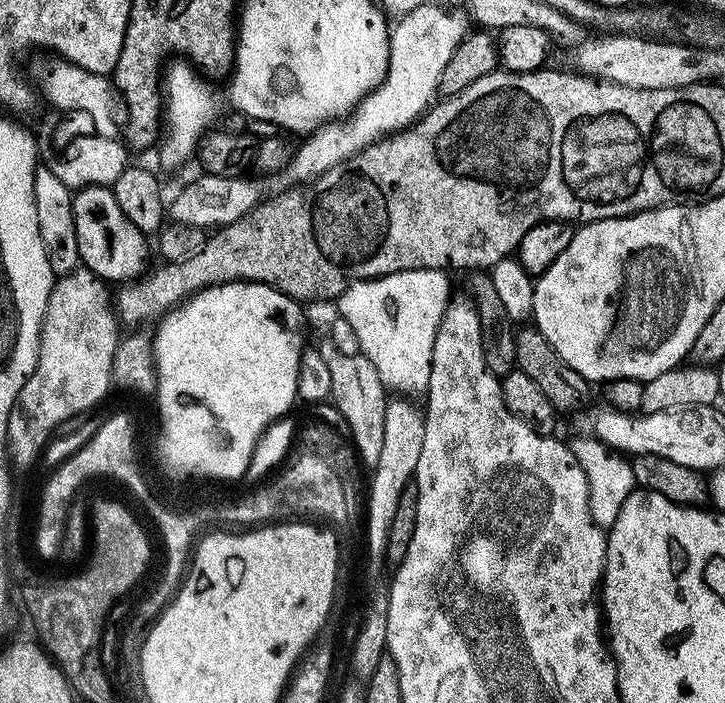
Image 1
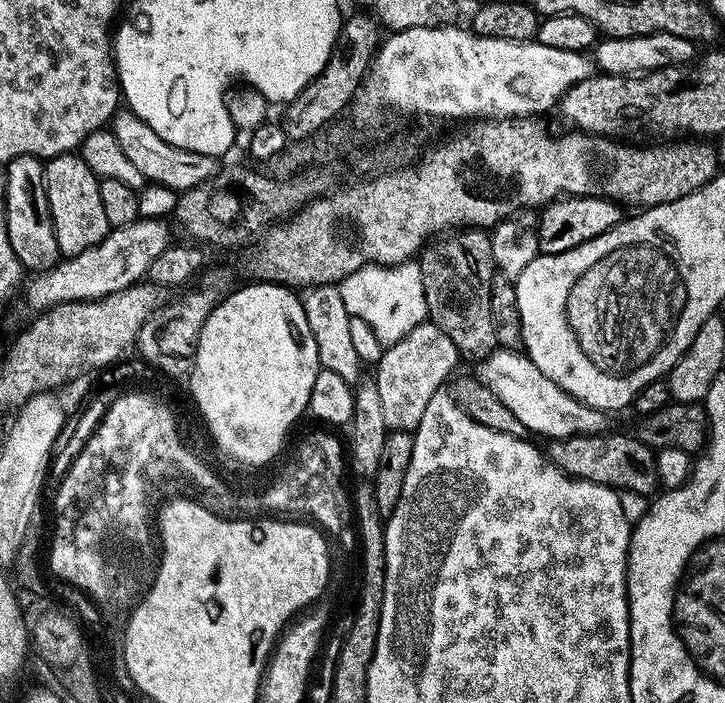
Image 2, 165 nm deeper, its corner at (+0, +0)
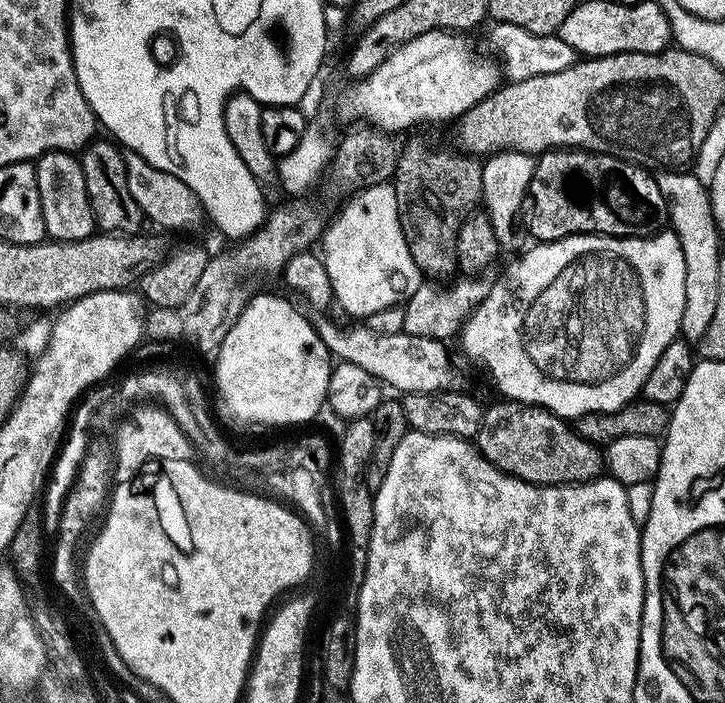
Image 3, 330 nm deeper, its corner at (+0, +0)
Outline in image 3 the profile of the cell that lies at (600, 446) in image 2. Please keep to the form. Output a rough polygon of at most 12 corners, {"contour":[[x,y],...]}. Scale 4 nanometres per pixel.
{"contour":[[533,404],[485,407],[474,438],[527,484],[586,484],[605,453]]}

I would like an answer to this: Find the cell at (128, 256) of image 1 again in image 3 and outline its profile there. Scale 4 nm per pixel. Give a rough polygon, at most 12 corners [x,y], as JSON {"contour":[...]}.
{"contour":[[79,159],[35,161],[44,231],[81,240],[97,231]]}

